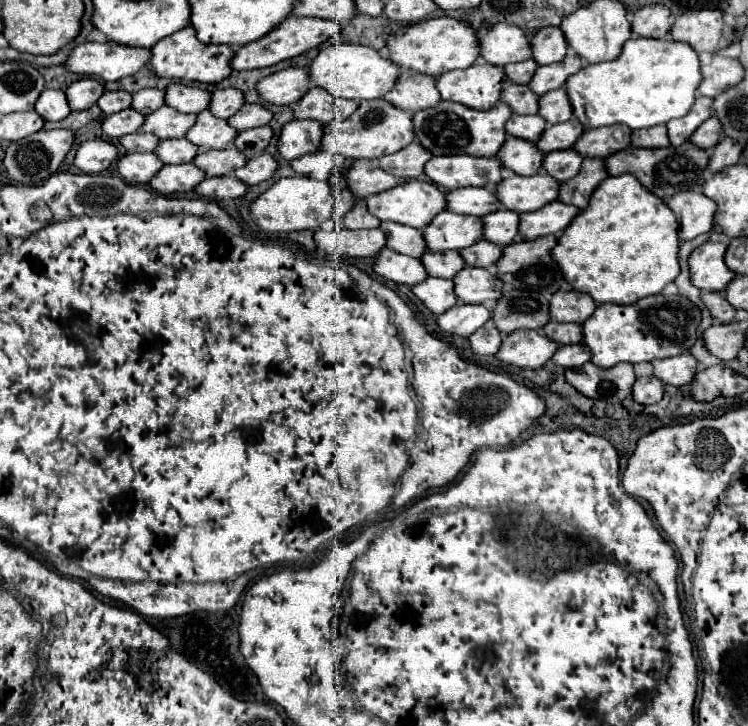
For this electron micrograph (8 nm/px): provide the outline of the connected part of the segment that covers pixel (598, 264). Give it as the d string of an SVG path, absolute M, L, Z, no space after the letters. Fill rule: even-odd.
M633 176L605 178L589 198L589 206L579 212L573 222L559 236L557 246L551 250L551 258L563 272L565 282L571 284L575 292L589 294L597 304L635 304L637 300L659 294L669 282L679 274L679 238L677 238L675 214L651 192L639 188Z

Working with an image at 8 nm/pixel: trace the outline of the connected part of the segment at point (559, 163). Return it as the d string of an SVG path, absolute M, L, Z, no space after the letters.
M573 148L571 150L557 150L543 156L543 170L553 176L555 180L563 182L573 178L581 168L583 156L579 156Z

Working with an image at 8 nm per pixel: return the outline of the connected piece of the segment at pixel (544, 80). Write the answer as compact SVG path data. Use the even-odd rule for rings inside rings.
M567 52L565 60L555 62L555 64L547 64L547 66L539 66L531 78L531 82L527 84L535 94L545 94L549 90L557 90L563 88L563 84L567 82L567 78L575 72L579 72L585 66L583 60L579 60L579 56L575 56L575 52Z

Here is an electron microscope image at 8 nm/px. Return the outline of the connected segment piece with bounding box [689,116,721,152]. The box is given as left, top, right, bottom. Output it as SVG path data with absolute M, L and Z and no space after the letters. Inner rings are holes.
M713 116L709 120L705 120L695 134L689 136L689 142L695 144L697 148L701 150L711 150L717 142L719 142L719 136L721 136L721 128L719 128L719 120L715 120Z

